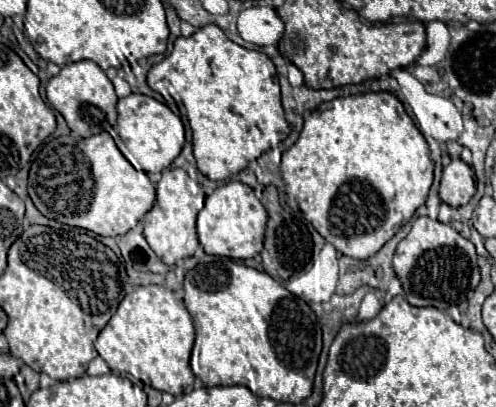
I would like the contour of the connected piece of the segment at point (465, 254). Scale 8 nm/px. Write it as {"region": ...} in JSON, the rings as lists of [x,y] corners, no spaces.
{"region":[[[419,217],[409,235],[397,245],[393,269],[403,285],[405,299],[415,307],[437,307],[439,311],[459,305],[467,293],[479,285],[479,267],[475,245],[463,239],[449,223],[439,223],[429,217]]]}

